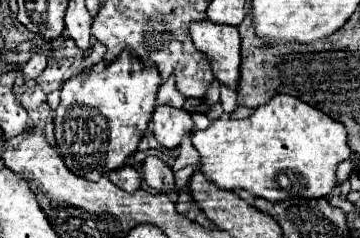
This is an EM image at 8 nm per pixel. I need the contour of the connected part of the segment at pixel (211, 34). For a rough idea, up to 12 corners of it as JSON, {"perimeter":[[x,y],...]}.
{"perimeter":[[192,23],[194,45],[214,77],[238,89],[240,35],[236,27]]}

